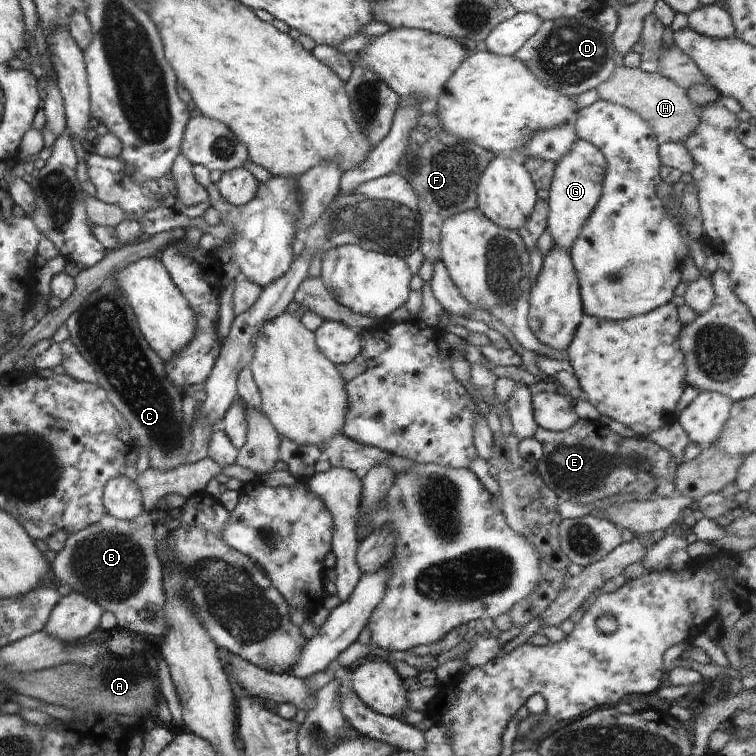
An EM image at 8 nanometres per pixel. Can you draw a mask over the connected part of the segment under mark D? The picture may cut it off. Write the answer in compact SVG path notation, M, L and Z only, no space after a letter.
M590 16L542 21L538 32L528 38L513 56L524 62L526 68L530 68L530 72L546 86L564 96L576 97L598 88L612 76L616 68L612 59L614 53L612 36L606 34L594 16Z

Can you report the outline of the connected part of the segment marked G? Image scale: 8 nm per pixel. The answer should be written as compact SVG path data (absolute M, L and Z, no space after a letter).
M578 139L574 148L555 164L555 171L550 185L550 196L548 199L548 222L546 227L552 234L553 244L562 250L570 250L574 240L578 238L582 226L586 224L588 216L602 194L602 182L606 170L606 158L597 146L591 142Z

